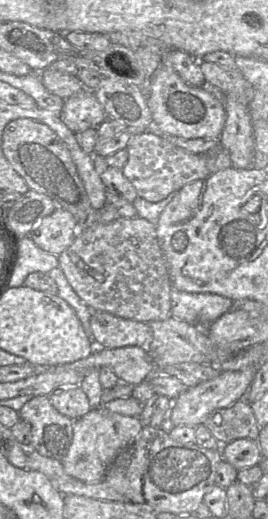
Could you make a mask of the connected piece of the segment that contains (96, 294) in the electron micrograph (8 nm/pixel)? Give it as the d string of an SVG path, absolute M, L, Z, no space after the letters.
M119 217L110 224L89 222L81 226L74 242L58 256L58 262L71 287L93 310L146 323L171 317L172 281L168 262L159 243L156 226L144 218Z

